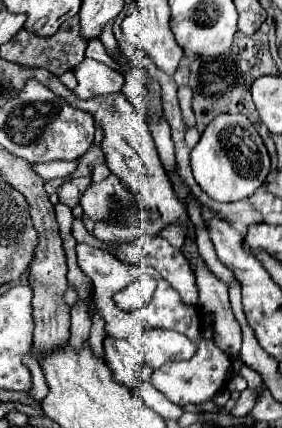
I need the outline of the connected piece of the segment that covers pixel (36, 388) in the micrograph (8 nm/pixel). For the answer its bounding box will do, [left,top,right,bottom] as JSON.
[23,352,49,402]

